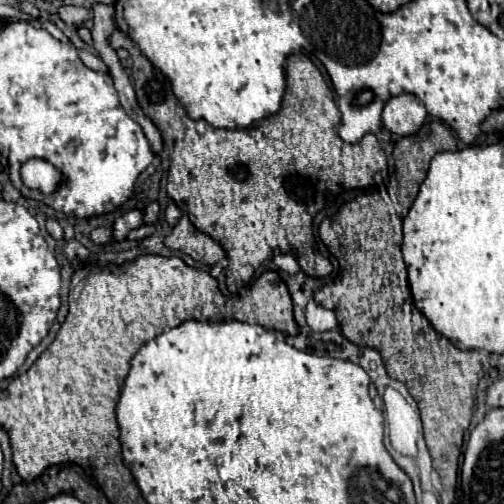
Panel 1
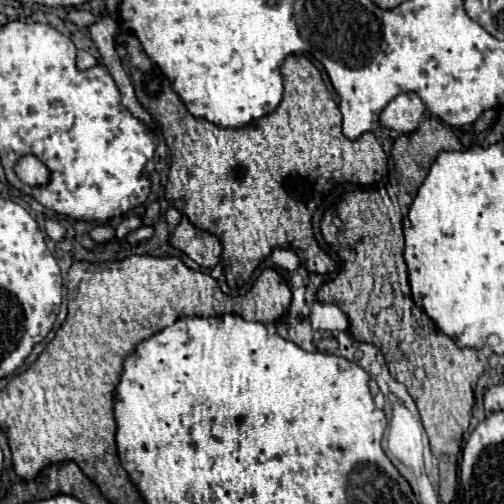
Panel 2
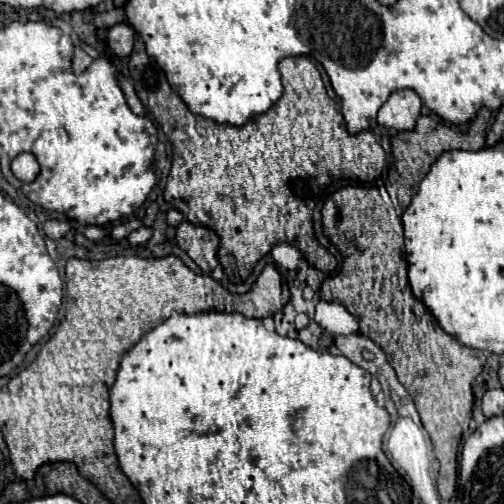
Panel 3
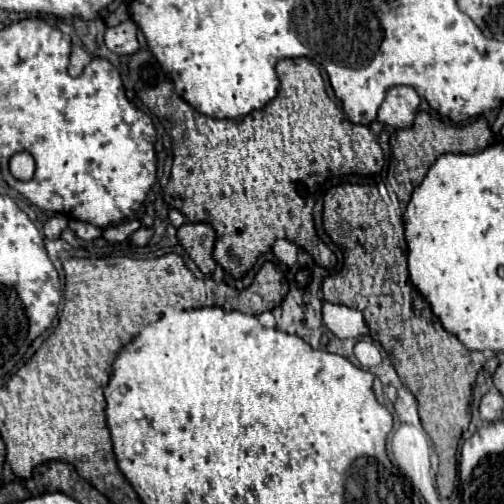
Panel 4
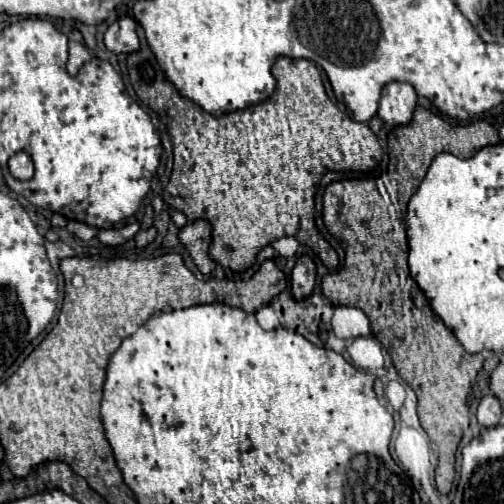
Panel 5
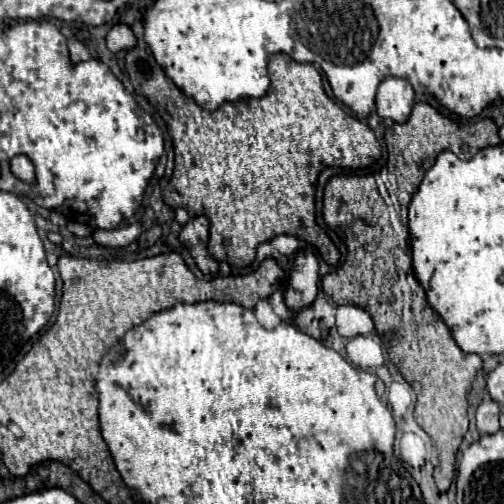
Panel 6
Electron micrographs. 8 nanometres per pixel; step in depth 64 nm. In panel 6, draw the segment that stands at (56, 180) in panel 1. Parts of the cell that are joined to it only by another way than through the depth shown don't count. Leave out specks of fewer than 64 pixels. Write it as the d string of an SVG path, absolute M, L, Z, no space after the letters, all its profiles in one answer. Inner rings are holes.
M20 154L10 162L11 172L21 181L32 184L34 182L34 164L28 160L28 156Z

